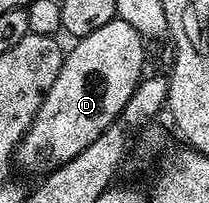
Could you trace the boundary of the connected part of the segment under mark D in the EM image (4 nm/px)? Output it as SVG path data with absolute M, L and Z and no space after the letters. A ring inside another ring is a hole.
M114 19L111 23L99 27L99 31L91 31L91 35L76 38L74 45L77 46L70 53L68 50L64 54L59 75L55 75L55 83L51 83L51 91L45 96L31 127L25 132L25 138L17 147L16 164L20 168L22 165L29 173L44 175L56 169L58 165L75 159L84 149L91 147L91 143L95 143L95 139L99 139L99 135L103 135L103 131L110 129L120 117L123 107L127 107L131 95L146 72L146 38L126 21Z

